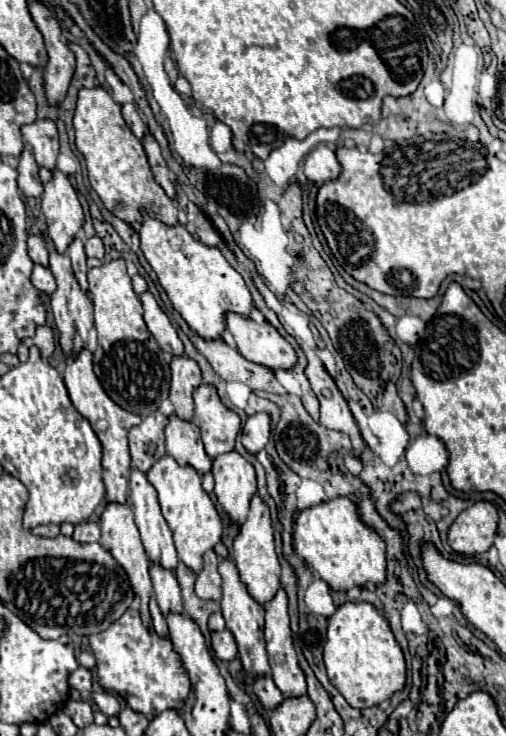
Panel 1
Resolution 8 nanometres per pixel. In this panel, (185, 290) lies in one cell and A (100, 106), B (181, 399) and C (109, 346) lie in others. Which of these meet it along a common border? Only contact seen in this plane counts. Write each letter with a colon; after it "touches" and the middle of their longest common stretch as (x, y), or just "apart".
A: touches (155, 219)
B: apart
C: apart

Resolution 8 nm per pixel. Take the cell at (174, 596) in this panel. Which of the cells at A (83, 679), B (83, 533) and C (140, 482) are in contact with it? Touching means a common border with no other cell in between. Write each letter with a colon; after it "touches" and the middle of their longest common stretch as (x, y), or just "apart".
A: apart
B: apart
C: touches (162, 565)

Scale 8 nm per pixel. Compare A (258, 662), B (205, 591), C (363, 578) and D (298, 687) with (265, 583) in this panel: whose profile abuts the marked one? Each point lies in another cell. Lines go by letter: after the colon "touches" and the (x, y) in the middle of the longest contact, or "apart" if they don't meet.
A: touches (245, 584)
B: apart
C: apart
D: touches (273, 596)

